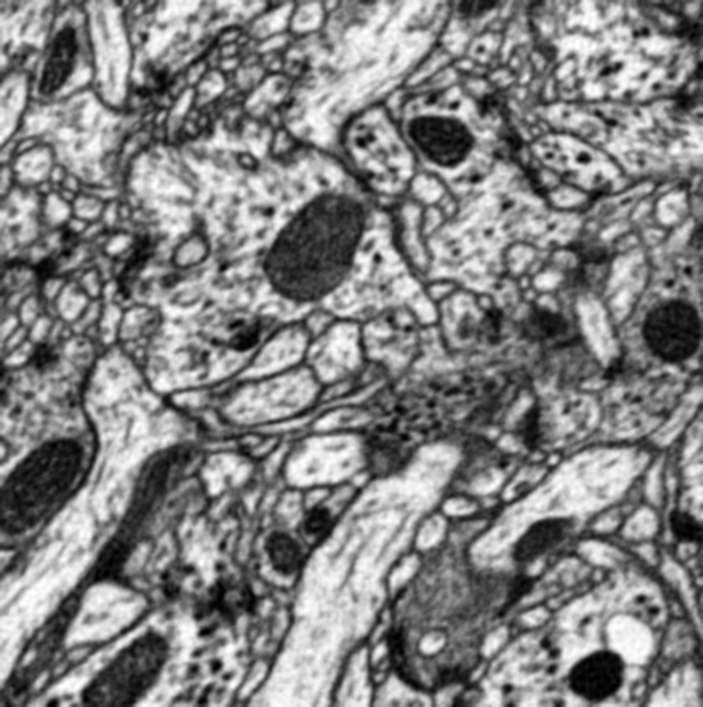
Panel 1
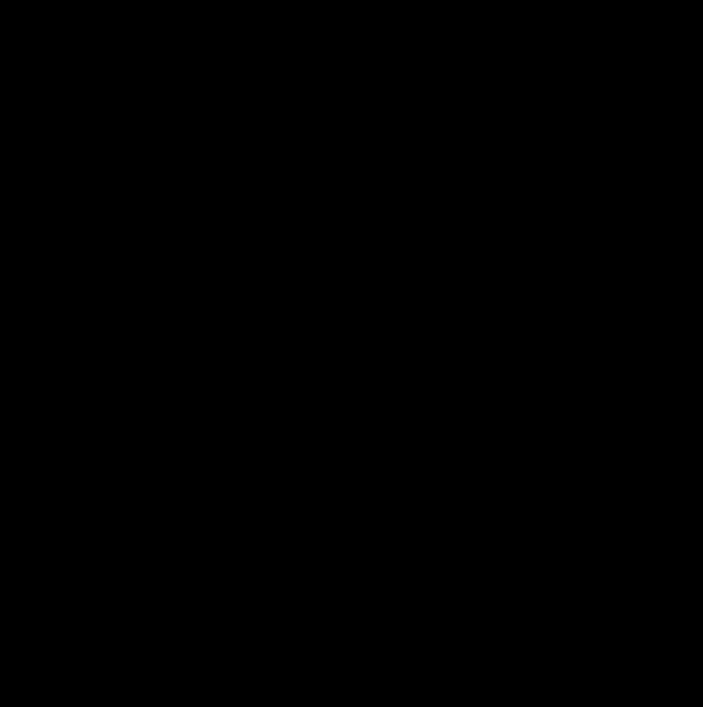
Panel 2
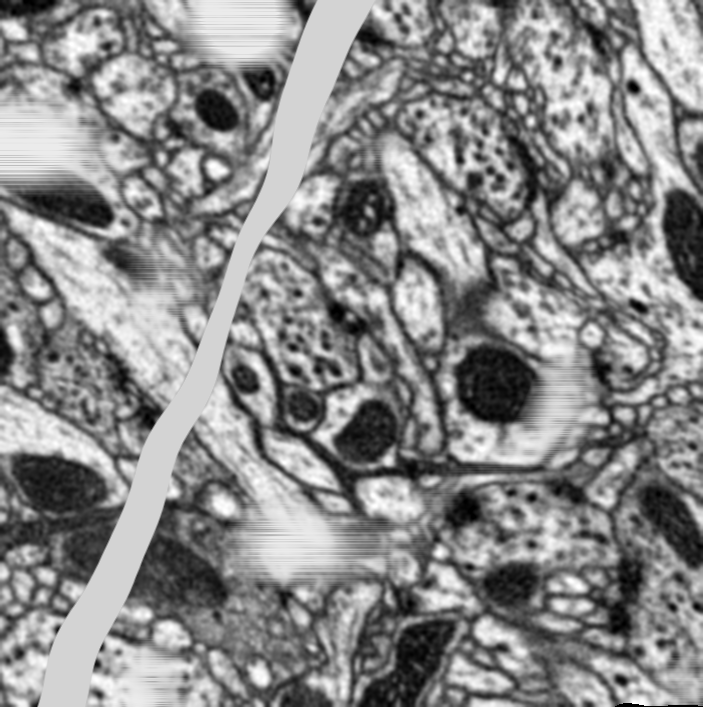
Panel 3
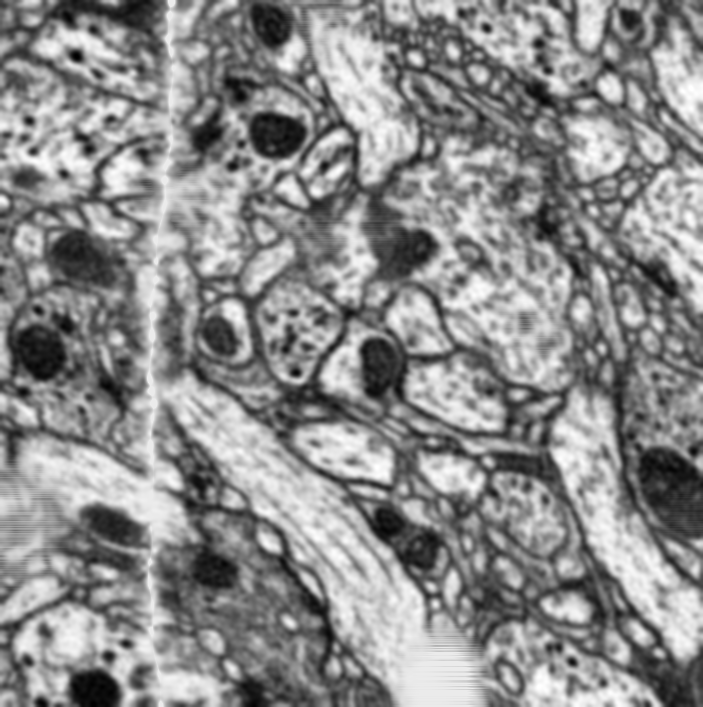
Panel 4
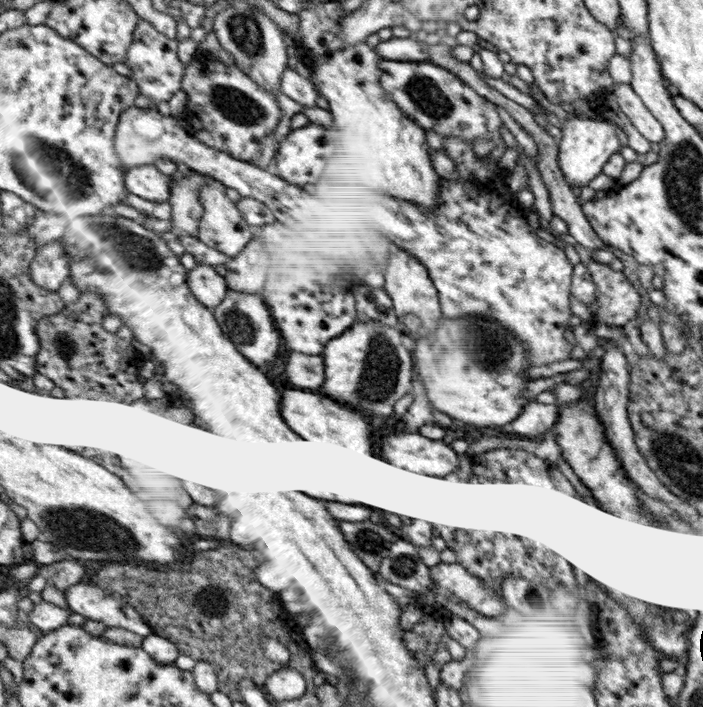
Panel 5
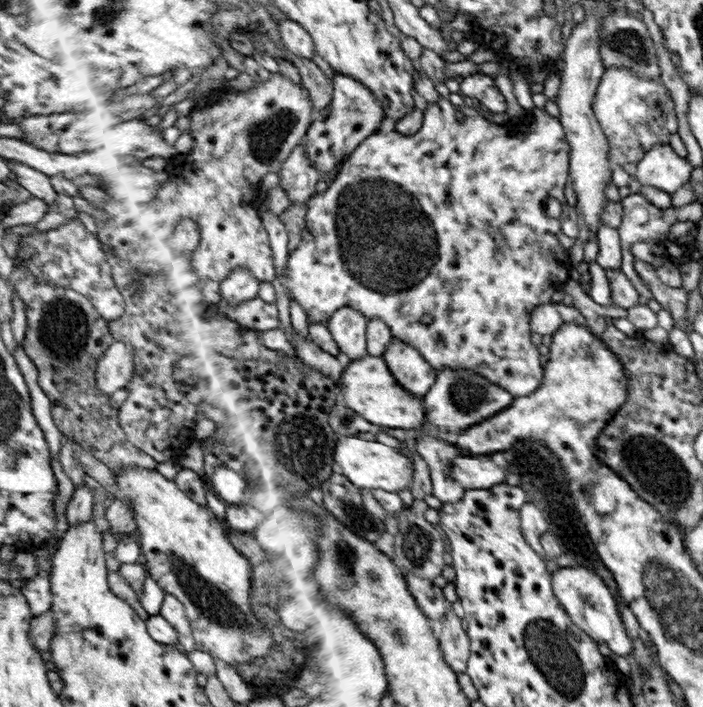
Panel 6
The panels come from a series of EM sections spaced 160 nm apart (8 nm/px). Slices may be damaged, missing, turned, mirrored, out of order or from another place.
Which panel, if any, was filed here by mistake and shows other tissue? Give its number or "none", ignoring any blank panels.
none

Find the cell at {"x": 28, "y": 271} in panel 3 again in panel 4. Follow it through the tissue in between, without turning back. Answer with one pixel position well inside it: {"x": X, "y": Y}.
{"x": 30, "y": 240}

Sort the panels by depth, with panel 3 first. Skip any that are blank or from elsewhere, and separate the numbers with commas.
3, 5, 4, 1, 6

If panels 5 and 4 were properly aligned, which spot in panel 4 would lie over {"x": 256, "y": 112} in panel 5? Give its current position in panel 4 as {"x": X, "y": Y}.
{"x": 278, "y": 133}

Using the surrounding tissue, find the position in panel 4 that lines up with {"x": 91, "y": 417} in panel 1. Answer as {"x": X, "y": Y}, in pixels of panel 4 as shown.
{"x": 624, "y": 421}

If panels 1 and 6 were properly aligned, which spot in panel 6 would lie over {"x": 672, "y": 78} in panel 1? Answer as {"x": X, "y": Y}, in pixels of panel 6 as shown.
{"x": 19, "y": 78}

